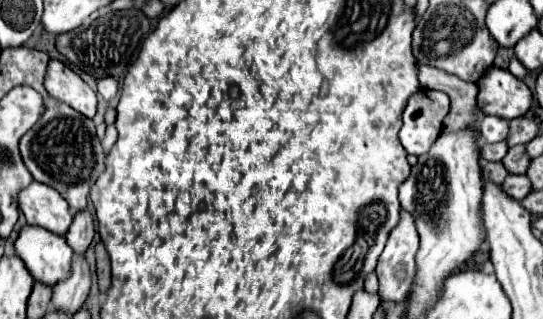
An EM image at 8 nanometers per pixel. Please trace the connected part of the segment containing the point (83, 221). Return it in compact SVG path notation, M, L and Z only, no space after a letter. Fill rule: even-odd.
M88 210L74 216L74 222L70 224L64 238L66 238L68 246L74 250L74 254L86 252L86 248L90 246L90 242L94 238L94 224L92 224L92 216Z

